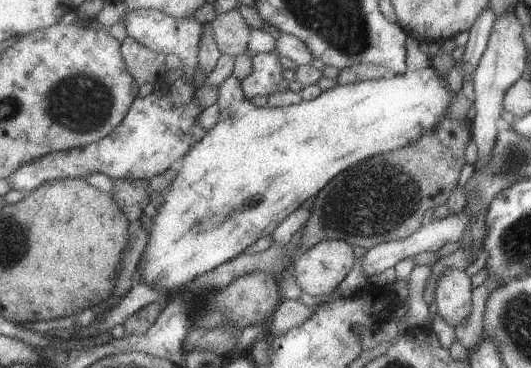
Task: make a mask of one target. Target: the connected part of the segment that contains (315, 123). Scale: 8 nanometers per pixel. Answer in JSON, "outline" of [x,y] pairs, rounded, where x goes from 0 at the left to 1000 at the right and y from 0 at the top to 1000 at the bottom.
{"outline":[[[815,177],[759,201],[637,231],[606,247],[593,269],[569,269],[567,280],[540,291],[484,291],[454,242],[454,217],[441,207],[416,236],[420,323],[345,432],[322,519],[307,527],[311,552],[296,565],[266,736],[267,758],[303,791],[343,791],[379,747],[439,709],[488,644],[518,628],[540,584],[582,535],[595,533],[623,486],[657,454],[706,421],[774,394],[815,356],[842,321],[859,255]]]}

